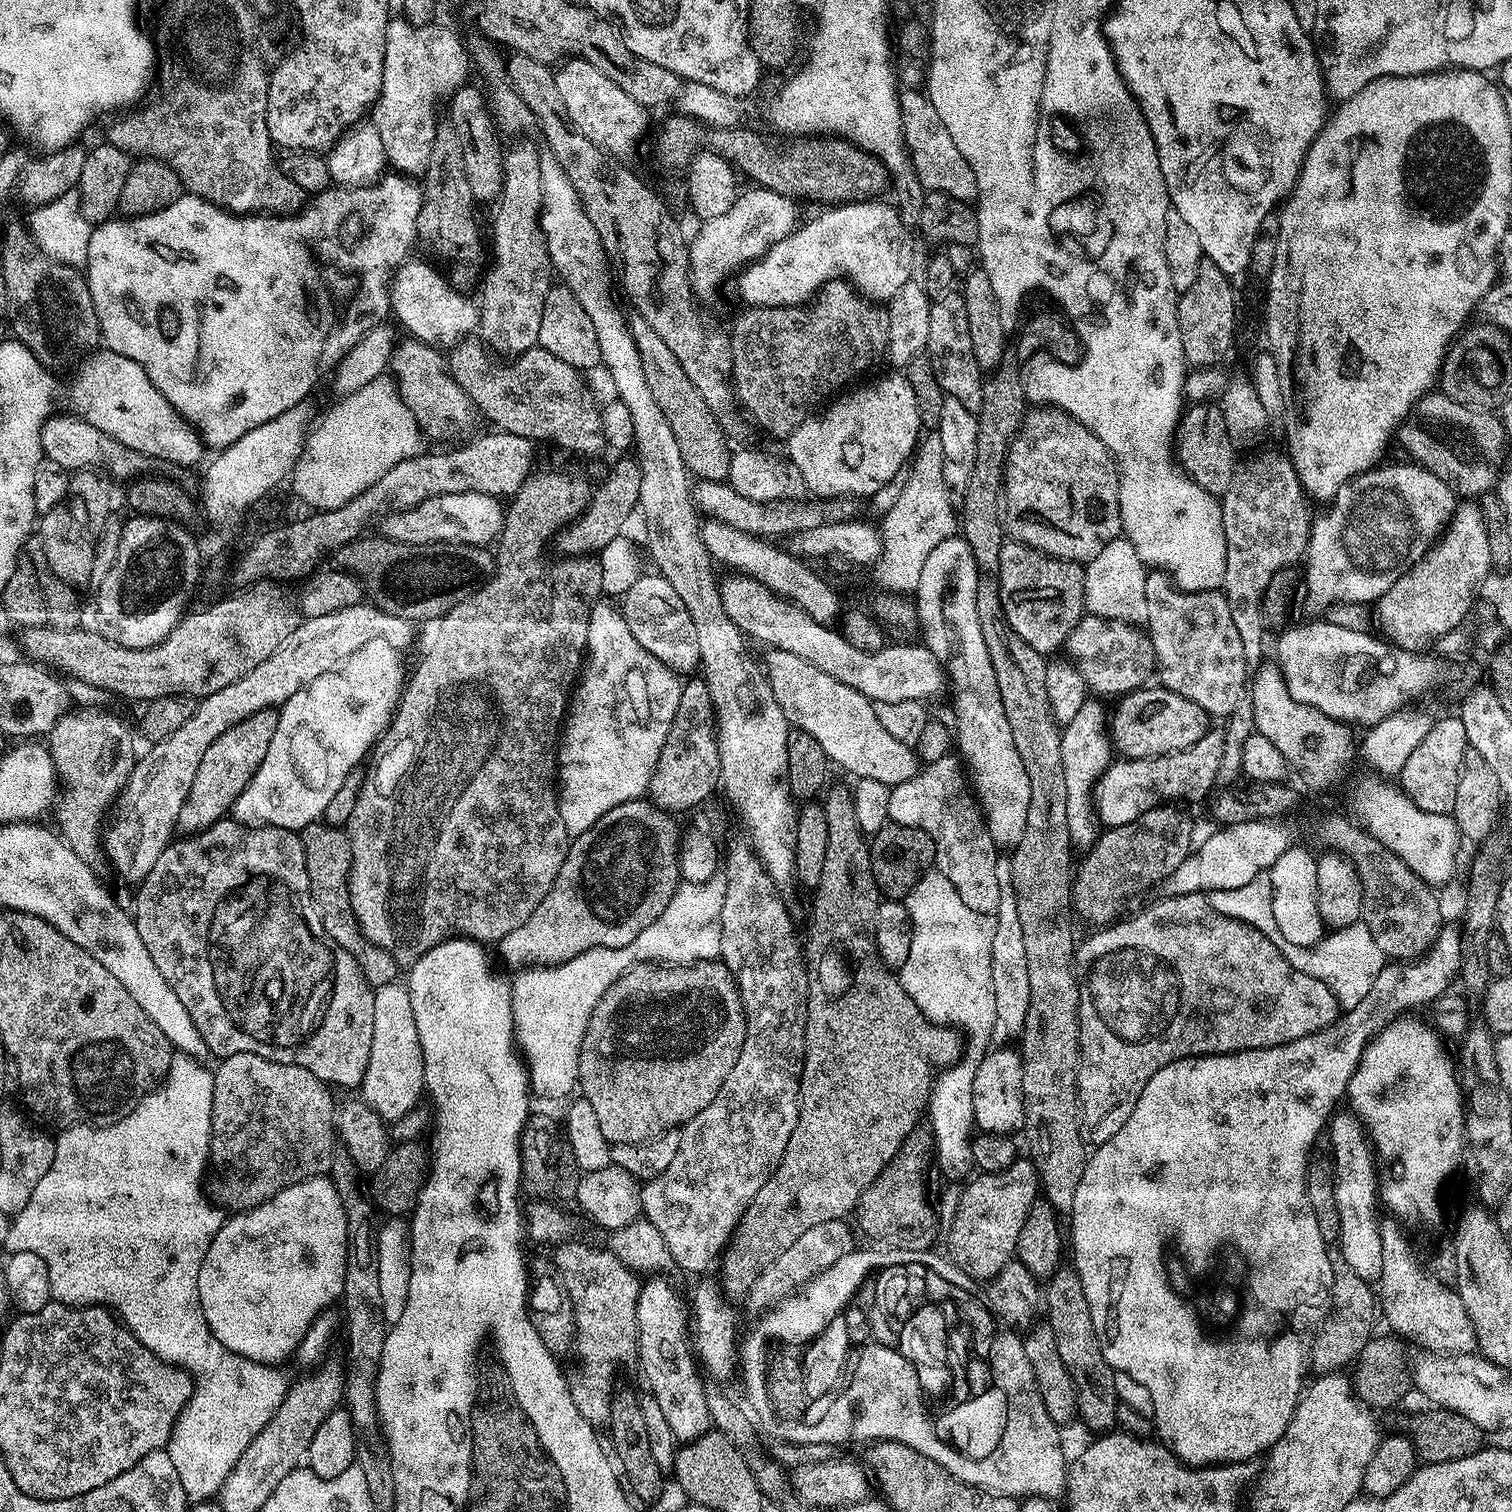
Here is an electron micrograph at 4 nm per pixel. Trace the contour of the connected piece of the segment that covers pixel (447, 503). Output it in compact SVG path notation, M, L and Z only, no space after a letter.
M442 494L438 498L426 498L418 506L399 512L383 521L382 532L394 542L410 546L427 544L474 544L488 546L499 537L504 526L505 505L490 494Z

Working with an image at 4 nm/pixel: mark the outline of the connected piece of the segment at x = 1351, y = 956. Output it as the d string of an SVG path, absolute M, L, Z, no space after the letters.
M1265 874L1254 878L1254 882L1246 882L1246 886L1238 886L1238 890L1214 890L1207 893L1210 906L1218 910L1220 916L1225 916L1231 920L1239 920L1241 924L1248 925L1249 928L1258 930L1294 966L1294 970L1302 970L1310 974L1310 978L1318 978L1326 982L1328 989L1336 995L1336 1001L1341 1009L1347 1010L1358 1006L1363 998L1371 990L1373 982L1384 969L1386 958L1382 950L1378 950L1378 942L1370 934L1370 930L1363 922L1351 924L1345 928L1337 928L1329 933L1318 947L1313 950L1294 946L1282 938L1282 930L1278 930L1278 922L1274 922L1274 906L1272 905L1272 883Z

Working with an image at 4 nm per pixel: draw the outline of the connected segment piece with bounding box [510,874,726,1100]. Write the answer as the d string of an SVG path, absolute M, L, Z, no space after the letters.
M717 874L710 878L708 882L702 885L692 885L681 883L677 888L674 898L670 900L670 906L666 906L666 910L662 912L660 917L650 926L646 926L646 930L642 930L642 934L638 934L638 938L634 942L630 942L621 948L595 948L594 950L586 950L582 954L578 954L578 958L570 958L570 962L562 962L561 964L546 964L543 966L528 966L523 970L515 973L516 977L511 977L512 985L512 1013L514 1014L514 1022L516 1023L516 1036L522 1054L526 1059L528 1069L530 1071L530 1088L533 1093L536 1092L552 1092L552 1096L556 1100L560 1100L563 1096L571 1097L577 1091L578 1081L580 1079L580 1047L584 1041L586 1034L586 1026L592 1017L594 1006L598 1006L598 1002L610 990L612 983L623 976L625 972L631 971L637 966L683 966L685 964L699 964L702 960L715 960L720 954L720 939L722 938L722 906L724 905L724 895L726 894L726 886L724 885L723 875Z

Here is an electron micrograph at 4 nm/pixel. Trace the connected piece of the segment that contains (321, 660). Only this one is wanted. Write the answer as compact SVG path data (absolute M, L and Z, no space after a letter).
M361 602L354 606L346 606L342 610L334 610L330 614L301 619L298 630L294 630L294 634L290 634L290 638L286 638L286 642L282 642L282 646L278 646L278 650L274 650L274 654L270 654L270 658L266 658L266 662L254 666L254 670L250 670L250 674L242 674L242 678L238 678L238 682L230 682L230 686L203 697L197 703L194 714L190 714L190 718L186 718L186 722L182 722L182 726L178 726L178 730L174 730L174 734L170 734L165 740L155 741L149 747L152 749L145 756L143 753L137 759L132 773L128 776L128 781L124 783L124 788L110 808L112 821L109 822L108 829L106 829L106 824L102 832L104 852L108 855L113 870L126 883L132 884L131 886L139 885L140 881L146 878L146 874L150 874L150 870L154 870L154 862L158 862L158 858L162 858L162 850L166 850L166 846L172 843L174 833L180 823L182 806L190 794L190 786L194 786L198 765L202 763L202 758L209 746L220 735L226 734L226 730L230 730L230 726L250 718L250 714L254 714L258 710L276 708L286 703L291 696L298 694L298 690L307 688L310 682L322 678L322 674L331 672L341 662L350 659L362 646L366 646L366 642L374 642L374 638L382 638L382 642L390 642L390 646L394 646L398 650L405 650L404 648L411 646L413 621L398 618L383 607L375 608L374 605L368 603L372 602Z

